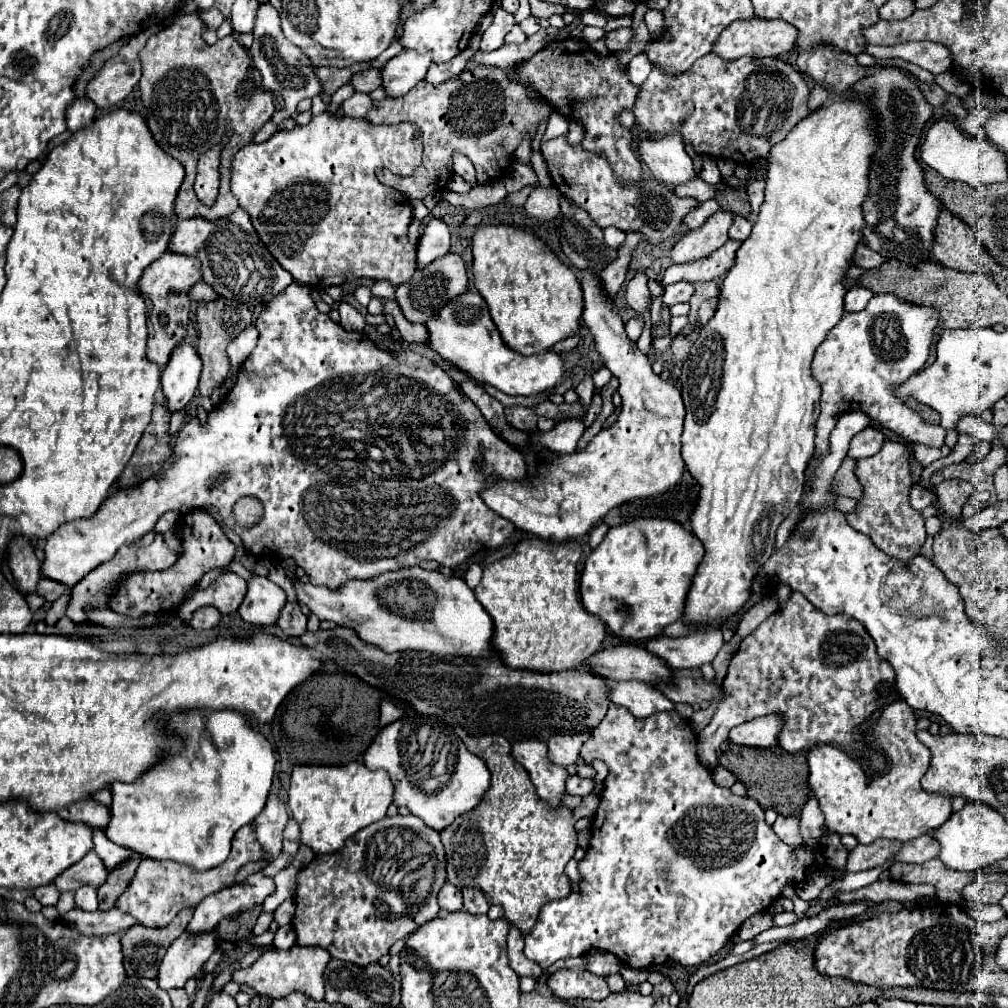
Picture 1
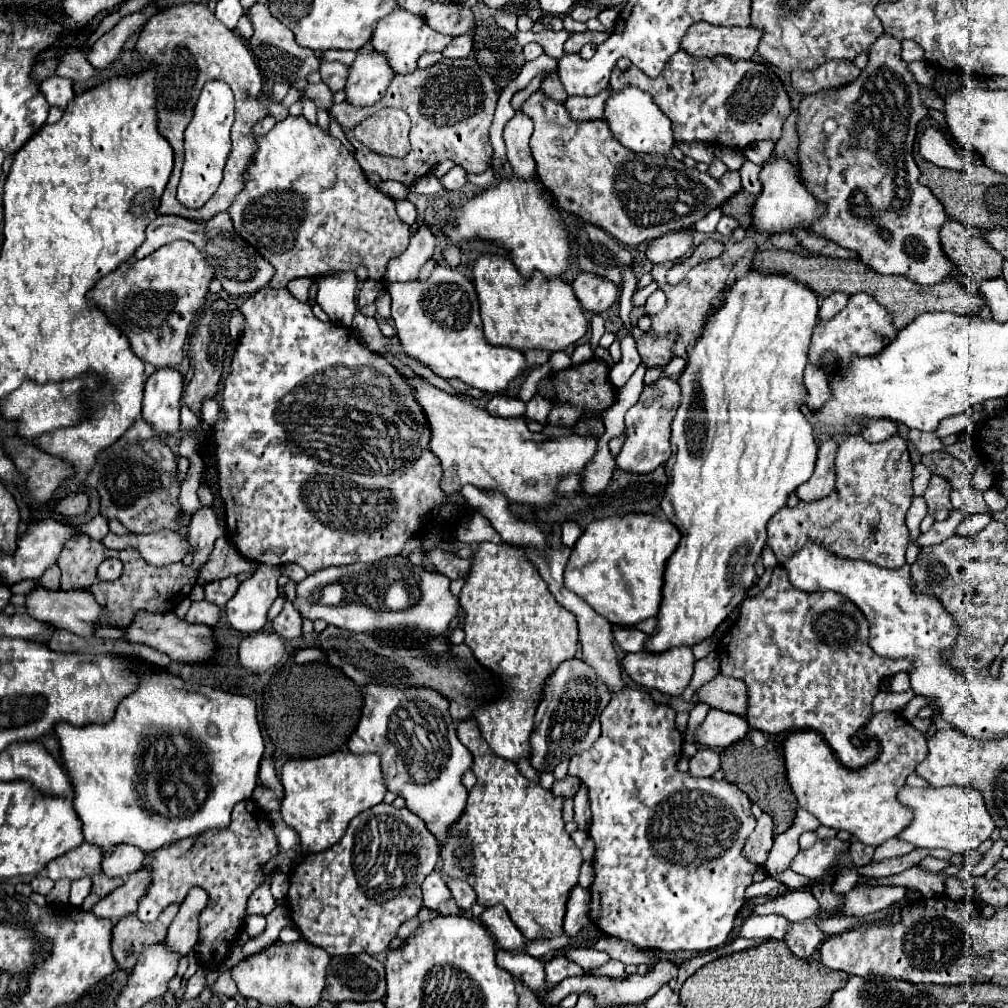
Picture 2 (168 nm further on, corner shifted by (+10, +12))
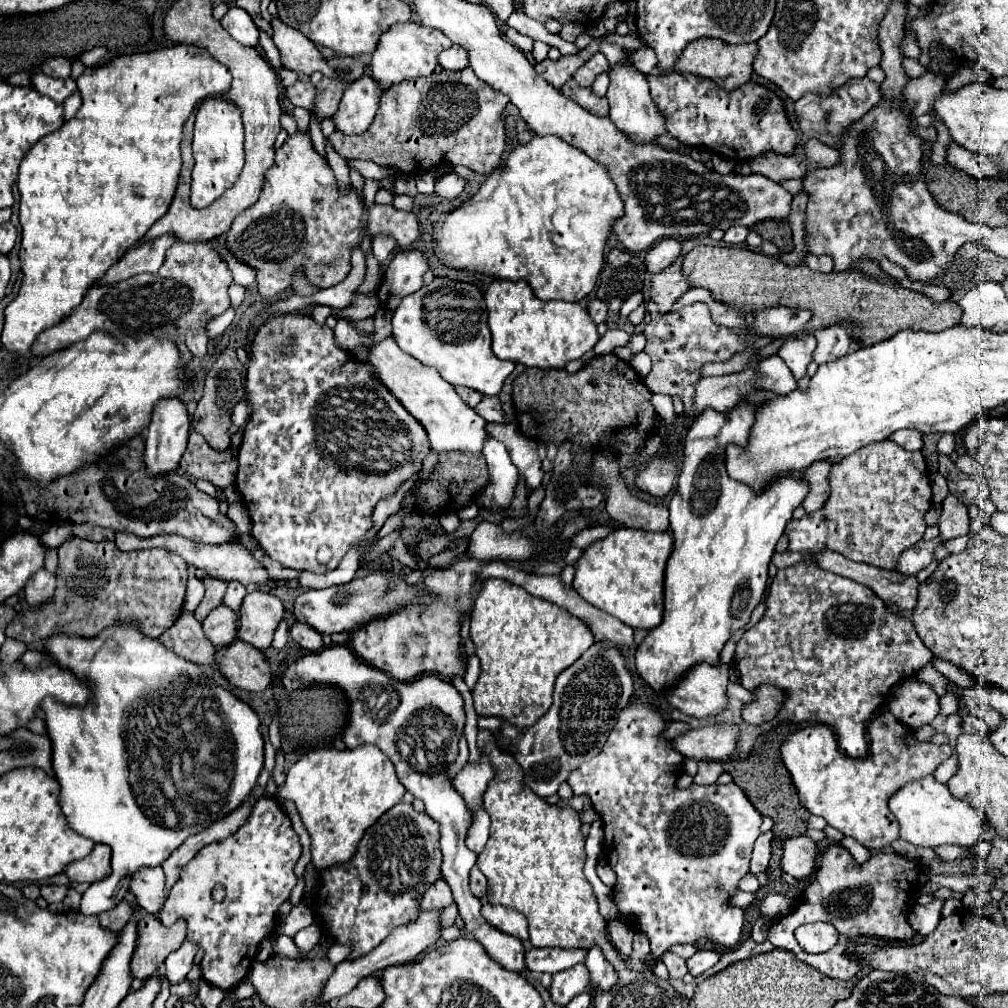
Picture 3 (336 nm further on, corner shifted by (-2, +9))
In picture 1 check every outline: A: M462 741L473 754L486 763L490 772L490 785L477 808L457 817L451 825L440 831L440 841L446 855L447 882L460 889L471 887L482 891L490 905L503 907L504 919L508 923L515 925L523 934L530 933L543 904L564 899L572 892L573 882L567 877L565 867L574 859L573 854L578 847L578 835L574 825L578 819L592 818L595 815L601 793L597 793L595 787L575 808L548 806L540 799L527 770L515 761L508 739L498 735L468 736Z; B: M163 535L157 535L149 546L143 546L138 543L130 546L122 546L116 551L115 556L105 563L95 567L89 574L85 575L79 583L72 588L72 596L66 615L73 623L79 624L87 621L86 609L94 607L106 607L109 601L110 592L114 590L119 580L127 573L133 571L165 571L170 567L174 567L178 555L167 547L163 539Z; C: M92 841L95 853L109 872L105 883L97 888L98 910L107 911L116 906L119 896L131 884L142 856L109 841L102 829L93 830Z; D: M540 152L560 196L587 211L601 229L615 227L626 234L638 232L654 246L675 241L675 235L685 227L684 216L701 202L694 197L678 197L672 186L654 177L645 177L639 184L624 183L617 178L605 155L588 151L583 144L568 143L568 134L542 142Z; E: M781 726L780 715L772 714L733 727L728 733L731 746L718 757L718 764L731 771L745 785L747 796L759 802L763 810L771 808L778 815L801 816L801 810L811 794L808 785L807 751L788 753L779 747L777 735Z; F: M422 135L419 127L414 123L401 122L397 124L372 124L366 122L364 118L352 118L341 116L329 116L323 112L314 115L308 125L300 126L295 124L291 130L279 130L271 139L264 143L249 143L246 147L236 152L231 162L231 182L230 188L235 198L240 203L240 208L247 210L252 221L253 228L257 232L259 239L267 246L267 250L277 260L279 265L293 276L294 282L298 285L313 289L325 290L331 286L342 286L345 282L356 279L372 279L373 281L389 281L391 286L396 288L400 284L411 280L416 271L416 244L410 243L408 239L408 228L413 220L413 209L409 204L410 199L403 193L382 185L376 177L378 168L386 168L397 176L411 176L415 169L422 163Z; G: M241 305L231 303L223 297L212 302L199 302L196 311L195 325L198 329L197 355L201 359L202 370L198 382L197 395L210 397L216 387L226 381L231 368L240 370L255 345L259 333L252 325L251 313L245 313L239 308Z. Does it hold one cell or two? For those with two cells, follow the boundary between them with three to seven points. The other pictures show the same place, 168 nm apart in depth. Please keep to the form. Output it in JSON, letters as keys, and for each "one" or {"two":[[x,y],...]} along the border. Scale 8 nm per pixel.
{"A":"one","B":"one","C":{"two":[[134,853],[130,859],[109,872]]},"D":"one","E":{"two":[[731,745],[759,747],[777,745]]},"F":"one","G":{"two":[[251,325],[249,324],[227,344],[225,351],[229,359],[230,368]]}}

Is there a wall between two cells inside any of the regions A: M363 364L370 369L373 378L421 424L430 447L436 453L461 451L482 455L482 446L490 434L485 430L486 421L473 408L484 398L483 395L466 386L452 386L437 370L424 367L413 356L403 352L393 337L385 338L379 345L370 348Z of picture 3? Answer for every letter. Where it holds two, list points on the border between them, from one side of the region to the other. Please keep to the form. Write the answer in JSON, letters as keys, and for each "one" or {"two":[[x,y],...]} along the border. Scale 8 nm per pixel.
{"A":{"two":[[454,386],[454,391],[472,408]]}}

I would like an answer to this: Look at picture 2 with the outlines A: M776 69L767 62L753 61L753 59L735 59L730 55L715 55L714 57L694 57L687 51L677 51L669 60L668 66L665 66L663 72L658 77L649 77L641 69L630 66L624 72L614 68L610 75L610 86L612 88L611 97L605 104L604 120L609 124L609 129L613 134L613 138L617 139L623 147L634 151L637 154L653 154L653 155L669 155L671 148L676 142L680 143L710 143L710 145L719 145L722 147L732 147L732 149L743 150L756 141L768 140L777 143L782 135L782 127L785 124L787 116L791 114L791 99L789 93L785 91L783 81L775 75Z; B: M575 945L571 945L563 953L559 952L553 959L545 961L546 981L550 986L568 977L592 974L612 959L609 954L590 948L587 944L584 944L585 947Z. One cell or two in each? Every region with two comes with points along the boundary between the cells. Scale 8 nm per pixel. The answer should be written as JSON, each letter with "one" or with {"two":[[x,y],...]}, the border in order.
{"A":{"two":[[612,90],[634,86],[645,91],[670,120],[676,141]]},"B":{"two":[[562,953],[574,960],[586,973]]}}

